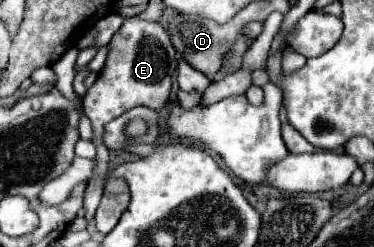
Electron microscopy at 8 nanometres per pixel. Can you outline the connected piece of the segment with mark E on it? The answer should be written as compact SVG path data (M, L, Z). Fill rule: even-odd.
M127 18L123 26L113 34L109 42L109 52L103 70L99 72L95 84L87 90L83 98L83 110L93 126L93 142L97 146L97 182L89 184L85 190L85 220L93 220L95 210L101 202L103 186L101 176L109 170L109 150L103 146L103 128L113 118L125 114L127 110L135 106L147 106L147 108L161 108L169 100L171 84L173 84L173 72L177 68L175 48L171 46L169 34L159 22L141 20L141 18Z

